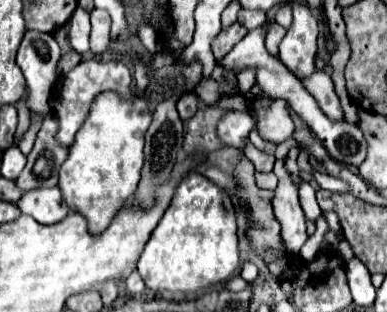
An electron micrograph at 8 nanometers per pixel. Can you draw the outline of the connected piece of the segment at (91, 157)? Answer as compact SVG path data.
M103 91L95 97L83 127L77 131L69 155L59 169L59 189L67 205L89 221L91 233L101 233L117 209L133 197L143 167L143 137L149 123L151 111L145 97L135 93L131 99L123 99L115 91Z

